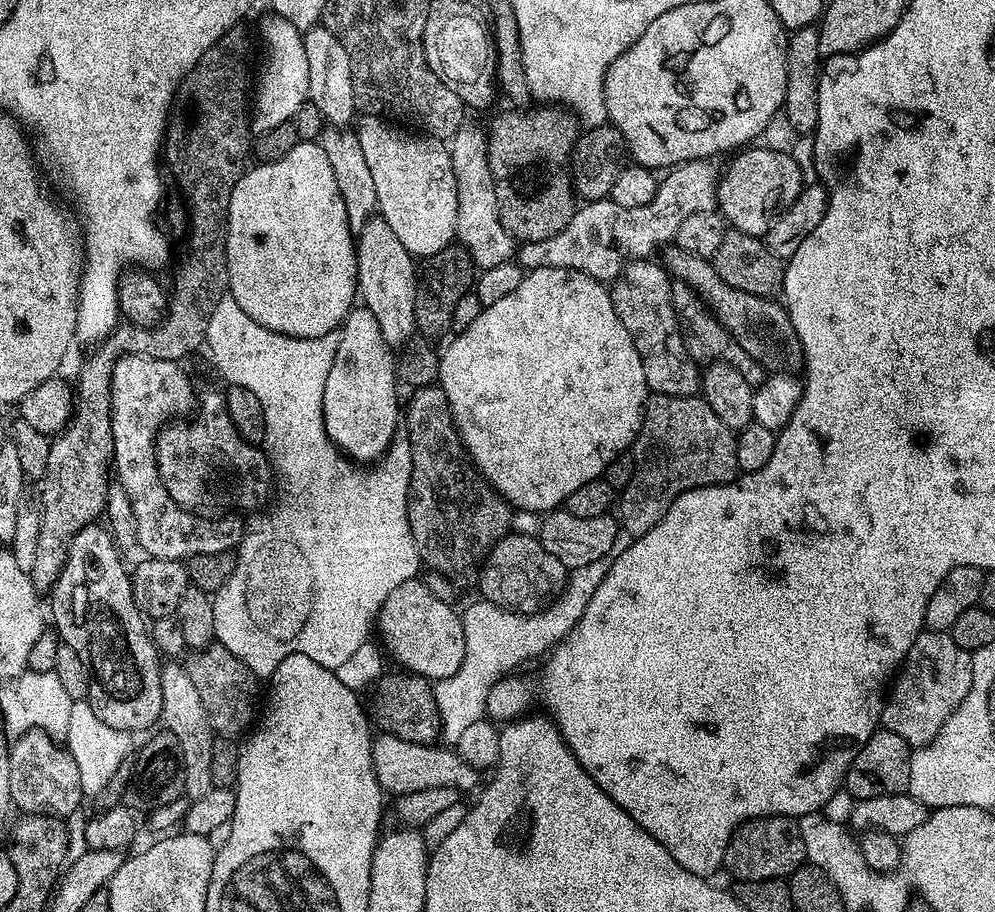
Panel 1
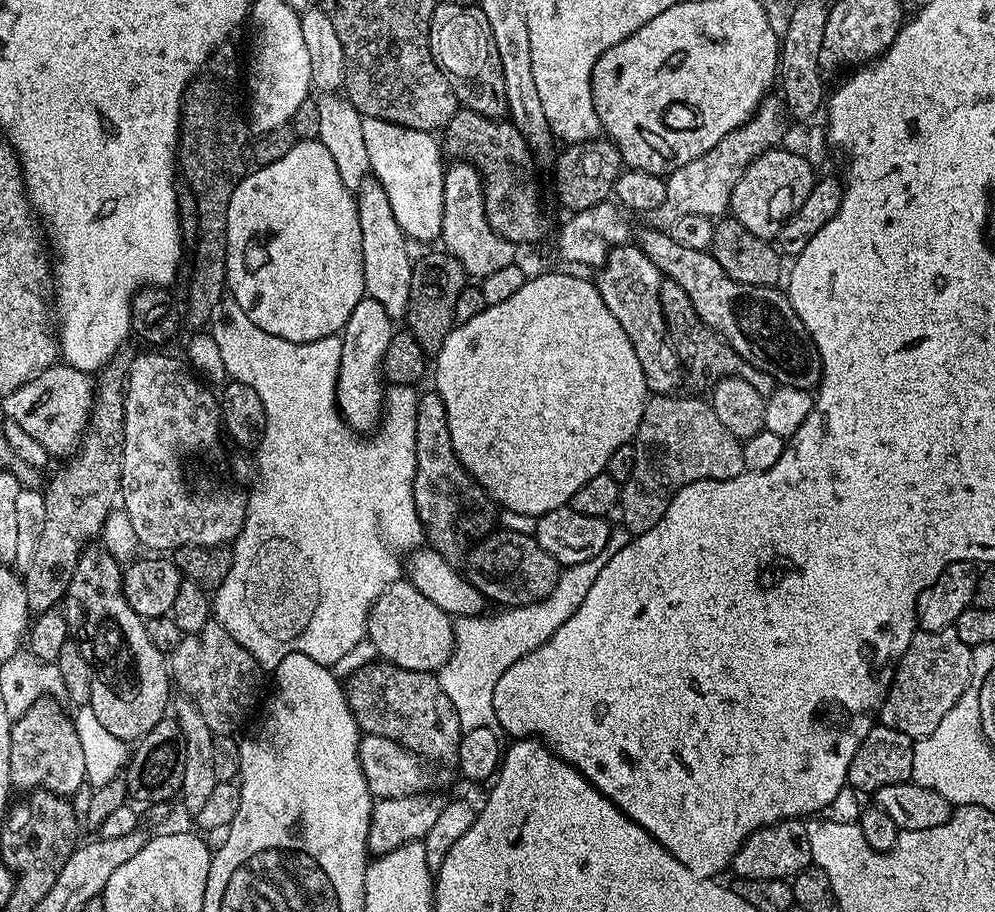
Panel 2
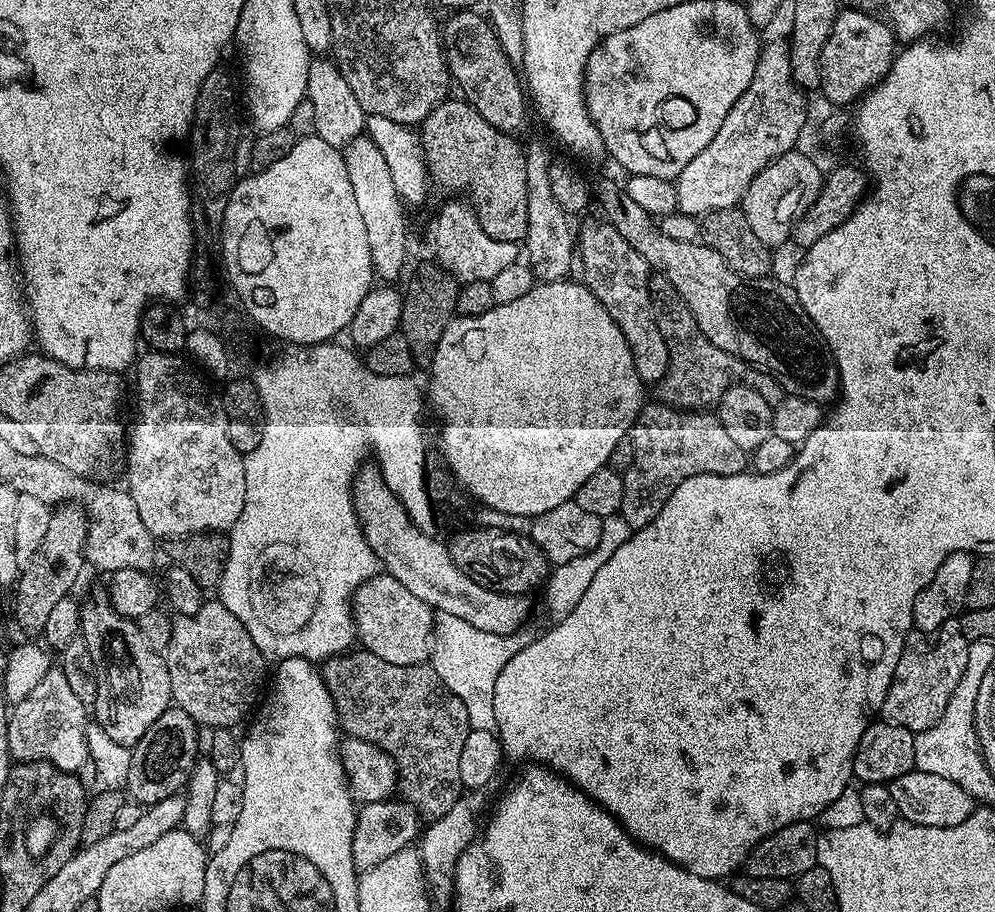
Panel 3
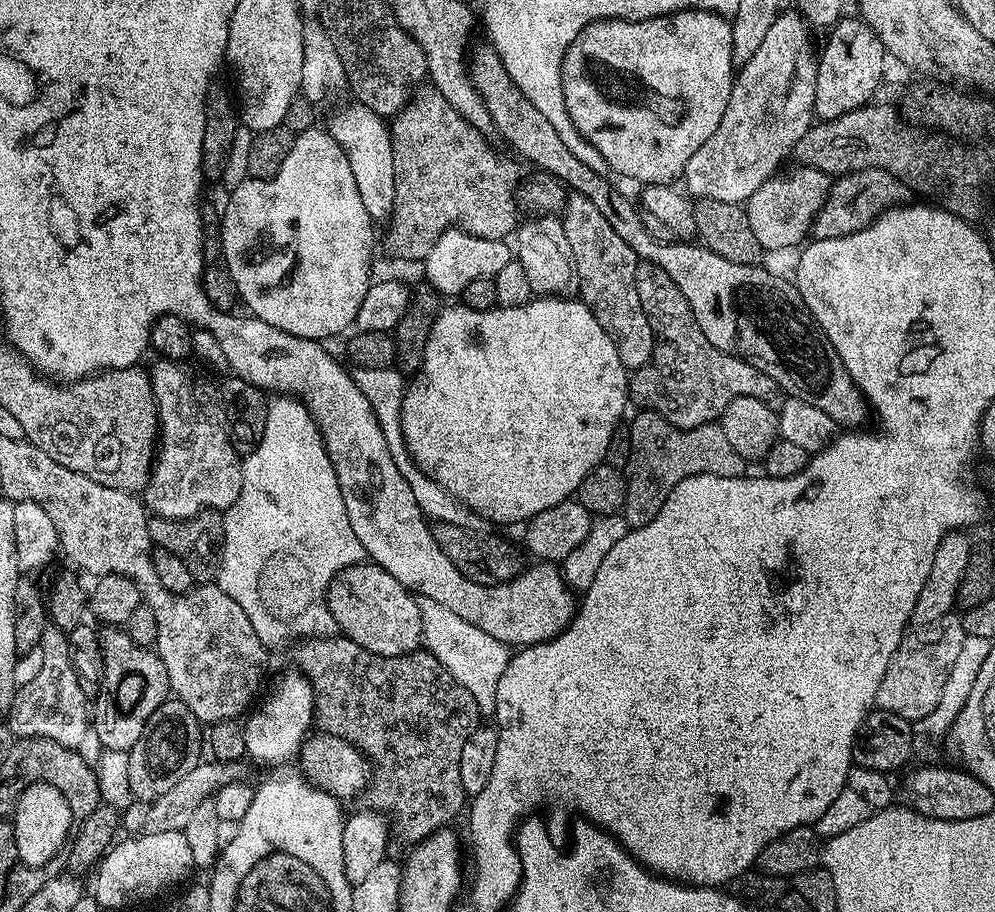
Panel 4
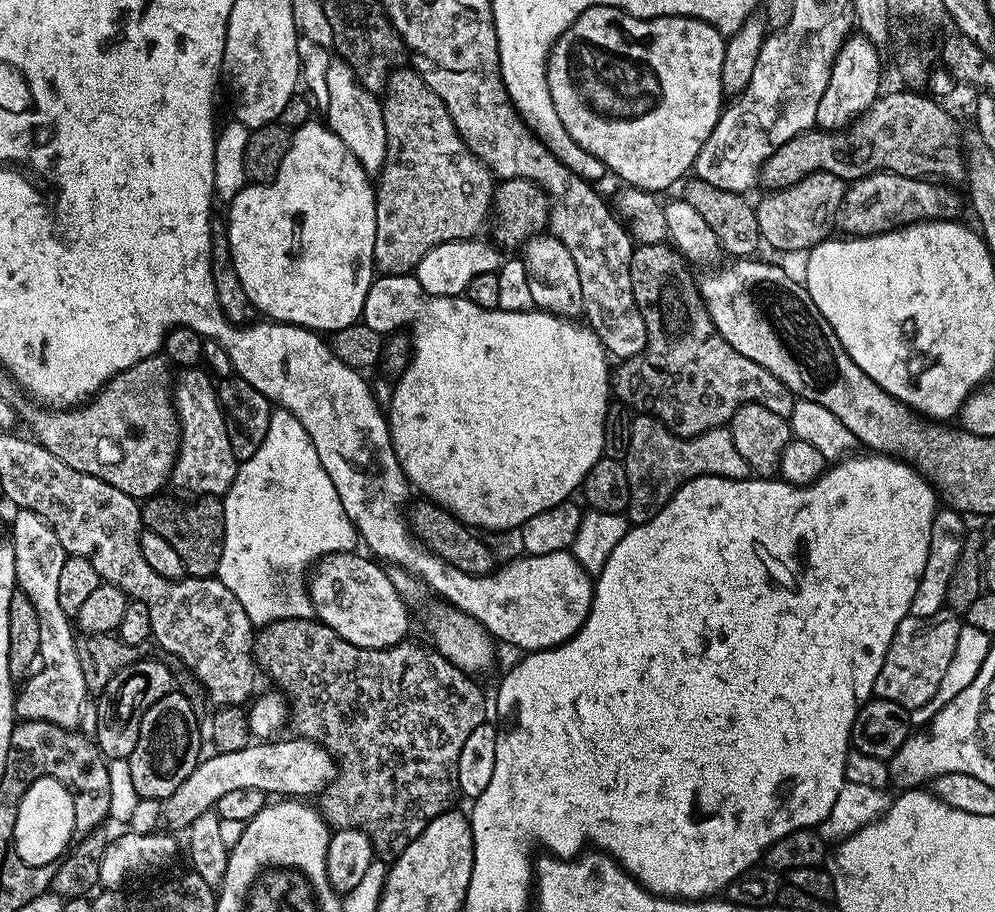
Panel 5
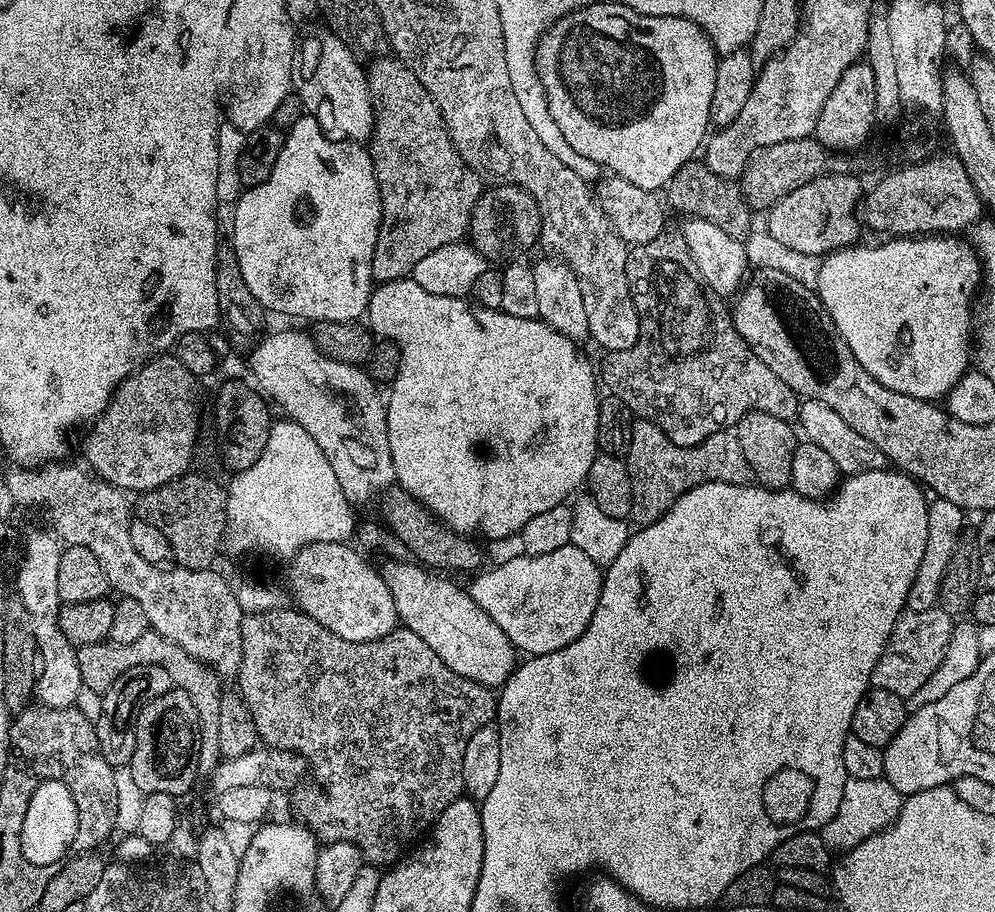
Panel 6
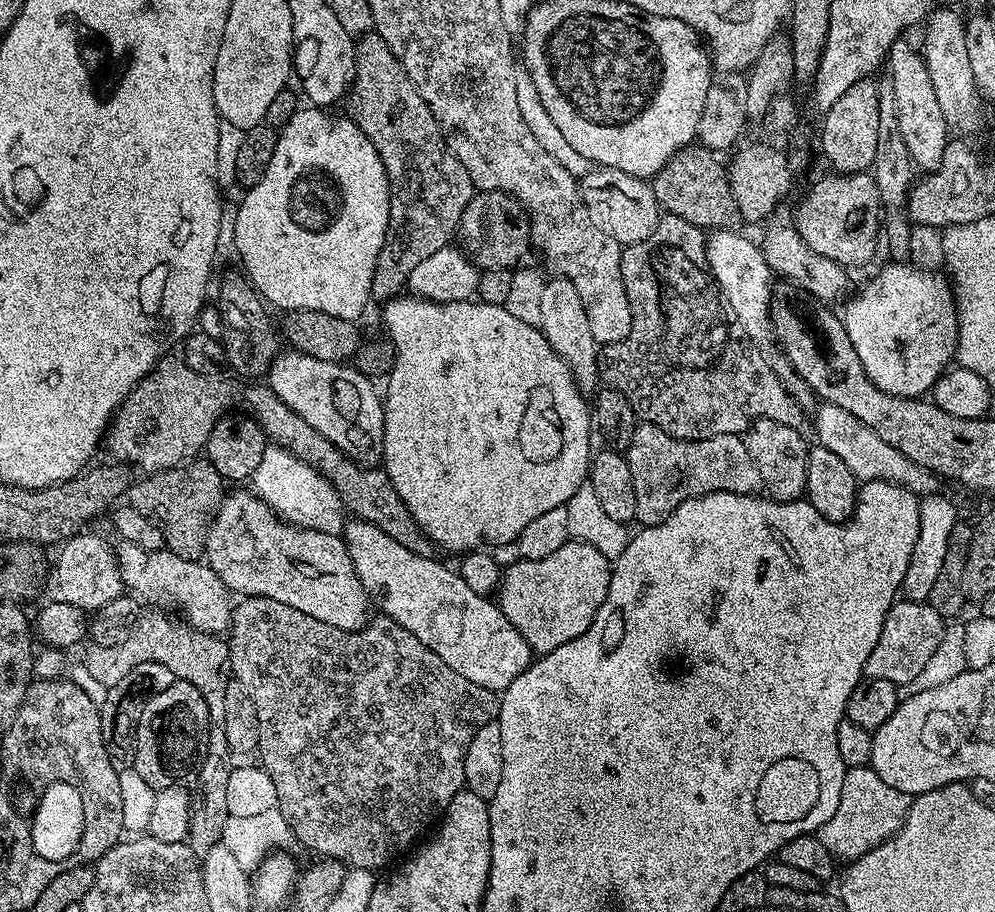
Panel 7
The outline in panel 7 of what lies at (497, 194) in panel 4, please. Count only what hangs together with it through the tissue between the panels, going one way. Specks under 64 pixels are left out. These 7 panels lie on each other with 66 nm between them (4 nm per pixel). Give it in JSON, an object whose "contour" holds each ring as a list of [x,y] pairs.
{"contour":[[[374,30],[363,33],[356,46],[356,78],[350,89],[351,100],[356,107],[355,119],[374,142],[382,158],[390,186],[388,232],[384,235],[382,250],[374,266],[371,295],[373,301],[387,302],[408,288],[410,273],[425,258],[430,258],[430,254],[449,247],[457,239],[462,210],[466,210],[466,202],[470,202],[474,194],[474,185],[470,174],[466,174],[466,166],[462,166],[462,162],[458,162],[456,155],[448,149],[430,106],[426,106],[422,94],[418,94],[402,62],[398,62],[390,46],[386,46],[386,42]]]}

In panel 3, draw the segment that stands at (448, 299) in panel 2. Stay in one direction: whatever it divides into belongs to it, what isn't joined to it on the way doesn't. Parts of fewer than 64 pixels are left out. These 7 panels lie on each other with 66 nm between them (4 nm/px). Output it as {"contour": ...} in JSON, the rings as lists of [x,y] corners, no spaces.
{"contour":[[[439,263],[420,264],[416,273],[408,280],[408,289],[403,289],[400,305],[398,331],[410,342],[410,354],[417,365],[431,365],[432,356],[436,353],[438,342],[446,326],[454,318],[456,299],[461,285],[453,280]]]}

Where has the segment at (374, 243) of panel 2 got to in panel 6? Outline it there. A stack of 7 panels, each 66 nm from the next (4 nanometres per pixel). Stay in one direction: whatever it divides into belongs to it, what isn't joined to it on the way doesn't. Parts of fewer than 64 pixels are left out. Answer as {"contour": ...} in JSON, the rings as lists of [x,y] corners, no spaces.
{"contour":[[[331,30],[325,33],[325,36],[319,37],[318,66],[310,77],[311,83],[316,83],[321,98],[328,103],[328,112],[332,115],[337,130],[344,135],[341,137],[352,142],[367,141],[371,137],[372,127],[376,125],[376,111],[372,108],[372,91],[368,89],[365,65],[356,61],[357,53],[352,45]]]}

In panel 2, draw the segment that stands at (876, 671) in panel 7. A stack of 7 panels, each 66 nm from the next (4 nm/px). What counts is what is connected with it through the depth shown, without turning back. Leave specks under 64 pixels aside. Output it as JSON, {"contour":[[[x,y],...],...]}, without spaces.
{"contour":[[[955,627],[937,632],[917,631],[910,638],[910,646],[902,654],[888,685],[888,696],[880,705],[879,723],[887,728],[902,730],[913,738],[934,734],[938,722],[962,698],[962,690],[972,680],[972,649],[958,638]]]}

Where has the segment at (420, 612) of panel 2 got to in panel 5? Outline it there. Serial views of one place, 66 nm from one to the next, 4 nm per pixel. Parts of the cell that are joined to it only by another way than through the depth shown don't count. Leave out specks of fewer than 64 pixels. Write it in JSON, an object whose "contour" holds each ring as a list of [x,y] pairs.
{"contour":[[[356,550],[335,552],[311,569],[308,593],[315,619],[354,646],[389,648],[405,643],[408,608],[395,582],[383,572],[385,569],[375,559],[359,556],[358,553]]]}

